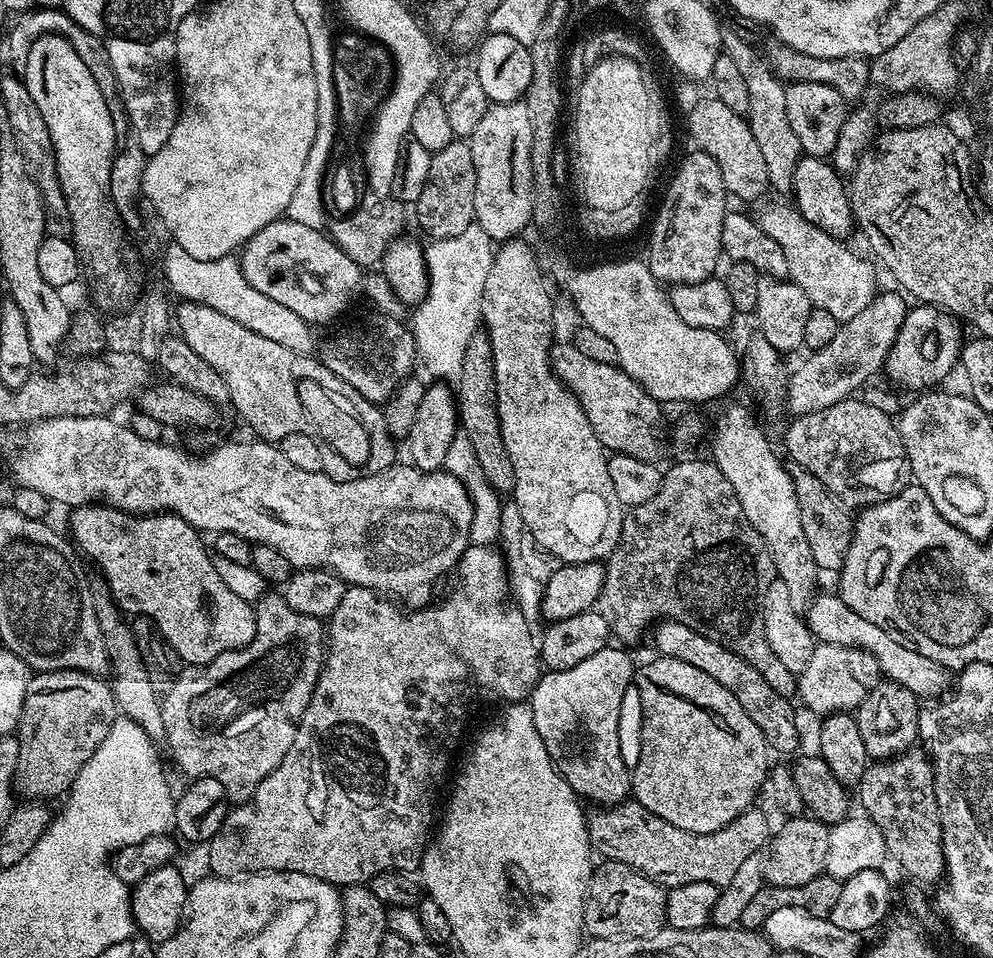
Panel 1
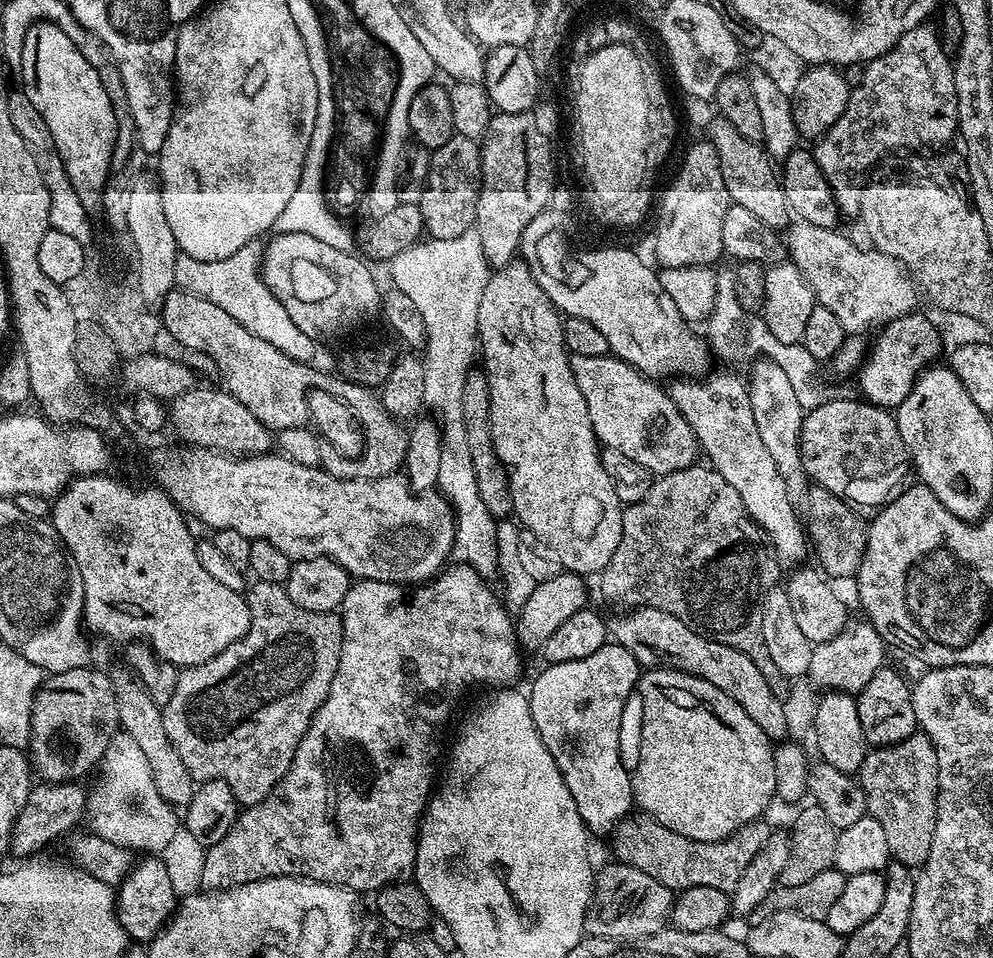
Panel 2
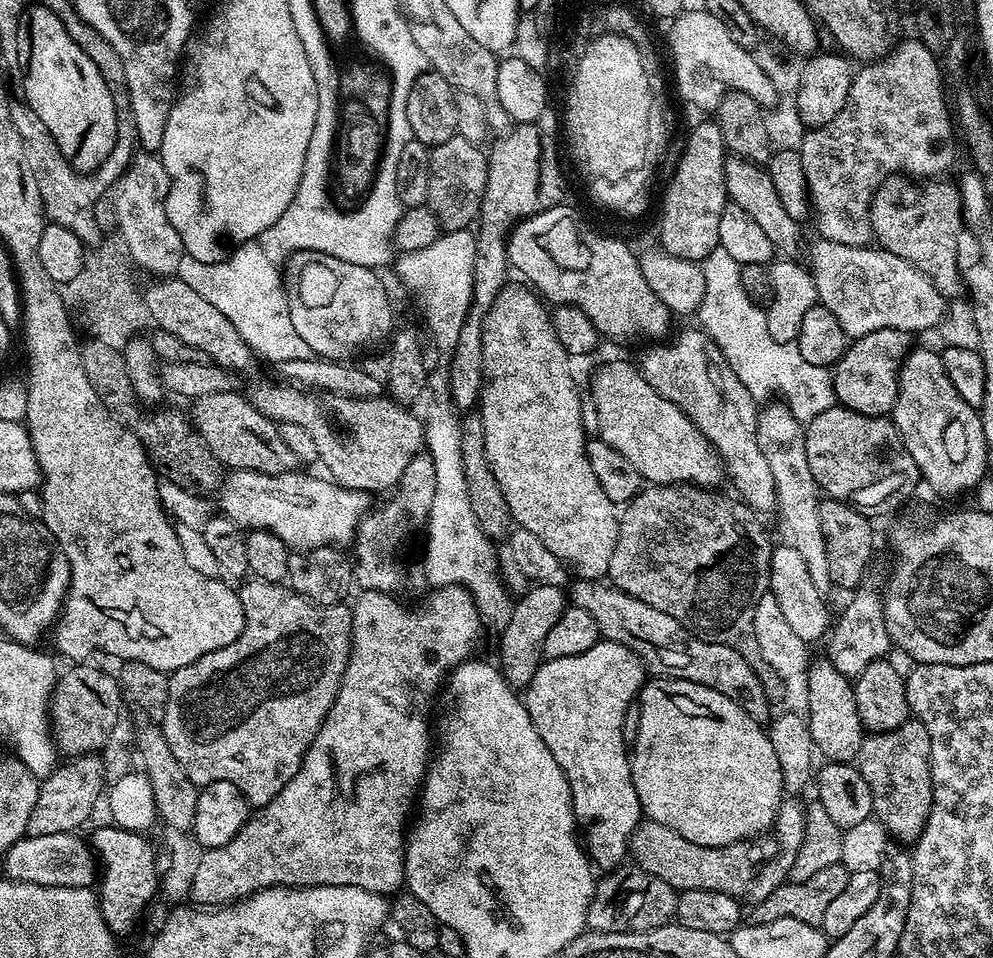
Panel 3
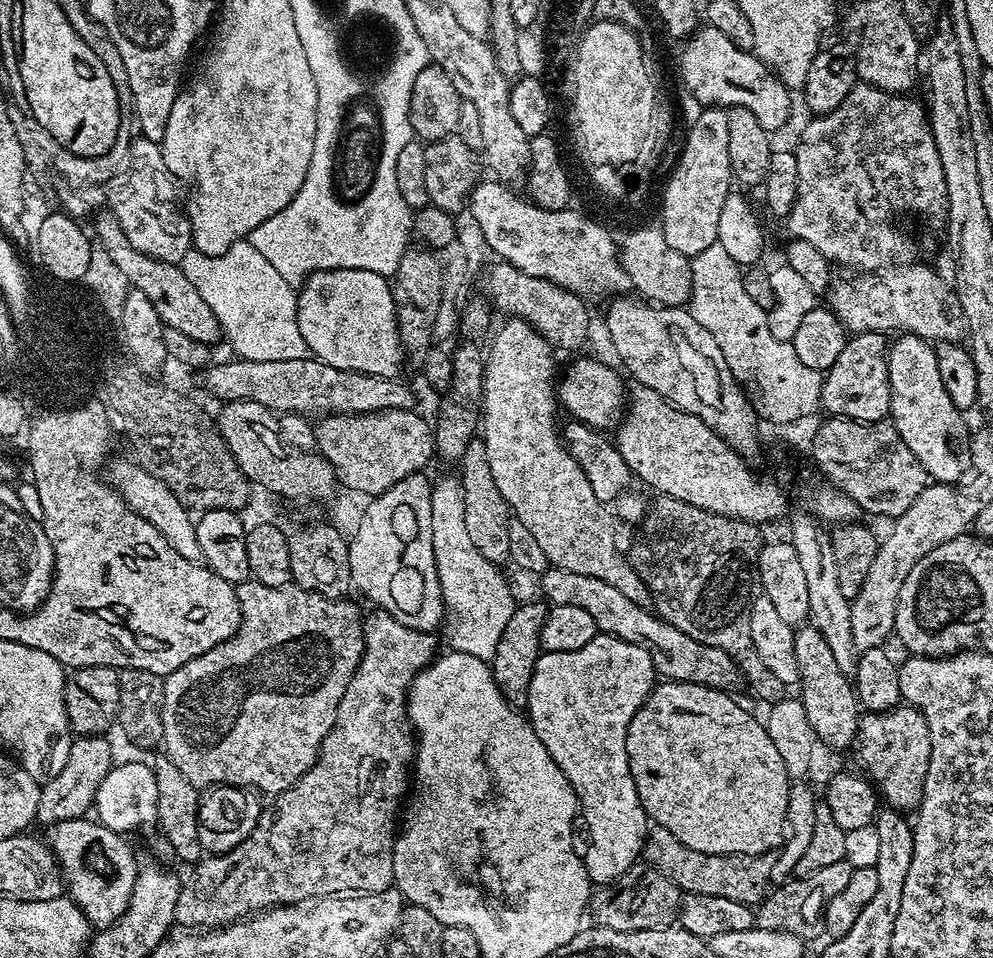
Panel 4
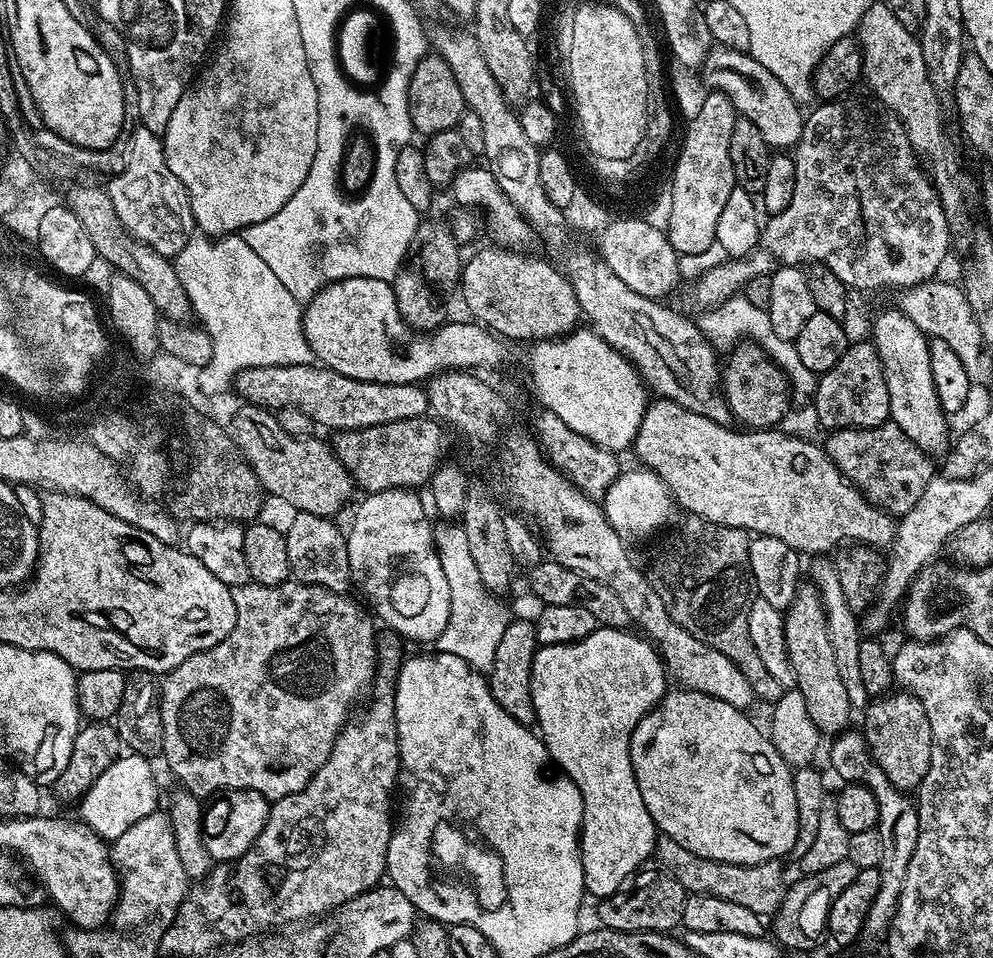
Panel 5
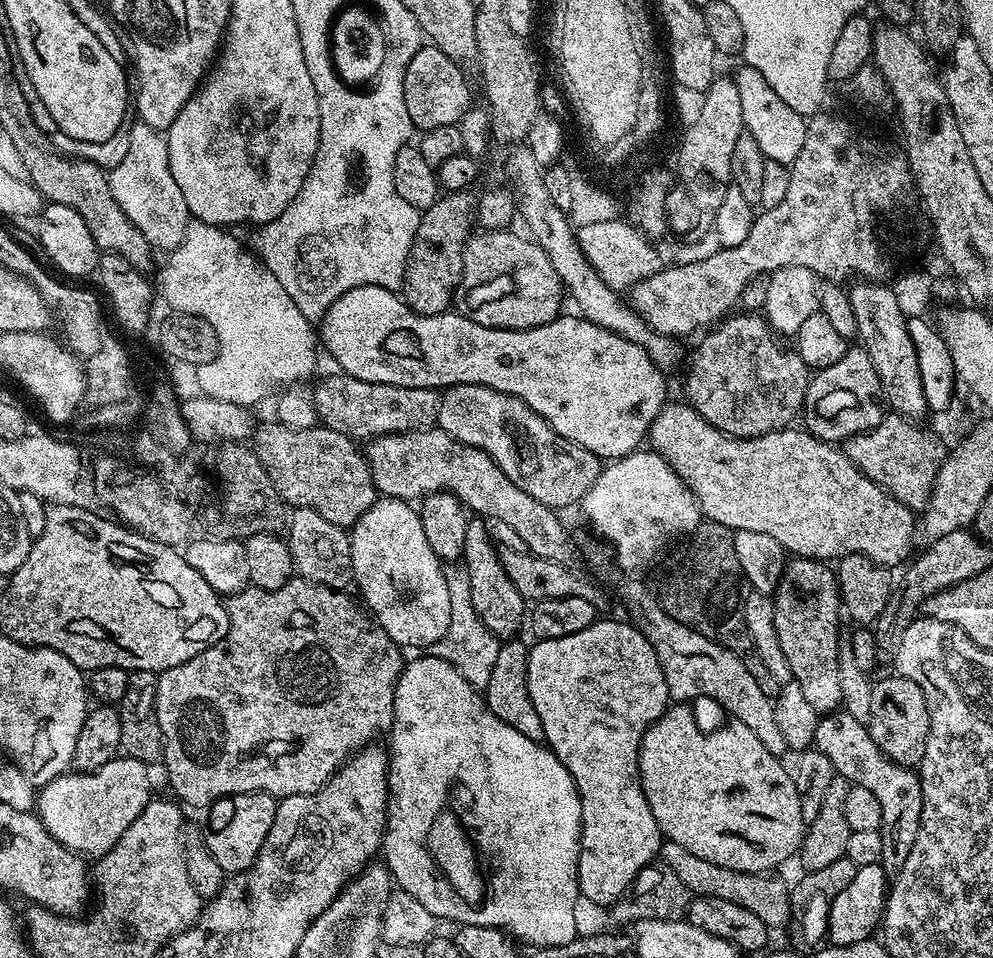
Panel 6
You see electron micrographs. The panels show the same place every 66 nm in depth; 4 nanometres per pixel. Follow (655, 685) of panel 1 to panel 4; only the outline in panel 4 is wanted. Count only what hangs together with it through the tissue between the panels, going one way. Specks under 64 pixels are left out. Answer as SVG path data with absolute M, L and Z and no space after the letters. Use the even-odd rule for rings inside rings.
M665 679L657 683L656 687L646 698L646 702L634 714L626 734L626 754L630 774L634 778L634 786L638 790L638 798L642 802L644 812L655 827L670 830L682 846L690 846L690 850L702 850L702 854L722 854L723 856L757 856L763 852L777 851L786 839L786 825L788 822L788 785L786 765L778 755L774 742L770 742L770 734L763 723L760 724L736 701L735 695L719 692L717 688L707 688L705 684L690 684L687 680Z

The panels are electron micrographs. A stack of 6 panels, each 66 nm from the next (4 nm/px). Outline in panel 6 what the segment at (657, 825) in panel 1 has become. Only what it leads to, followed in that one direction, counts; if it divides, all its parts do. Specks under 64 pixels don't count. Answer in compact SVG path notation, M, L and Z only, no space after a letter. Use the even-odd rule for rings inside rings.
M664 840L660 845L659 855L663 867L674 870L682 886L686 886L692 896L709 896L722 898L726 902L735 902L737 906L750 910L750 914L762 918L769 930L783 929L792 919L792 894L789 881L779 880L776 874L763 872L739 872L726 866L714 866L714 862L706 862L706 858L698 858L698 854L690 854L690 850L682 850L678 842Z

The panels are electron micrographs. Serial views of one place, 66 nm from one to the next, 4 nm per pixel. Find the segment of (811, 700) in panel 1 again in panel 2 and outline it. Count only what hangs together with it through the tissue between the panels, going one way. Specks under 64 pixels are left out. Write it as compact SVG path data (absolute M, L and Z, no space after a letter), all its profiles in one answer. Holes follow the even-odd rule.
M867 622L849 623L834 638L815 645L807 677L813 687L825 691L858 694L885 663L886 645L874 625Z

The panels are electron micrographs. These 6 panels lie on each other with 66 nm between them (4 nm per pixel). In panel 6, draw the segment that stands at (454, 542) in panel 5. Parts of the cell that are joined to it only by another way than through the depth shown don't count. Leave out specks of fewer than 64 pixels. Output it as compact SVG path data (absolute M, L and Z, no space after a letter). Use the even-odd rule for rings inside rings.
M452 566L445 571L444 577L450 590L450 626L437 644L431 645L431 655L450 662L477 690L482 690L490 682L490 673L498 658L501 641L485 626L482 618L474 610L470 598L470 578L463 566Z

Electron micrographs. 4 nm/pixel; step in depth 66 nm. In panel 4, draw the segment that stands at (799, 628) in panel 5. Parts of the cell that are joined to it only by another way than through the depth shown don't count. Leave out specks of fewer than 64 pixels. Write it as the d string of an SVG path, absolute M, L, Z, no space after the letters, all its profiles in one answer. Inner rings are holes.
M800 626L795 629L794 658L798 662L800 678L798 699L806 706L806 719L814 726L816 739L828 748L849 748L856 742L856 731L860 725L862 709L856 696L853 681L838 667L829 643L813 626Z

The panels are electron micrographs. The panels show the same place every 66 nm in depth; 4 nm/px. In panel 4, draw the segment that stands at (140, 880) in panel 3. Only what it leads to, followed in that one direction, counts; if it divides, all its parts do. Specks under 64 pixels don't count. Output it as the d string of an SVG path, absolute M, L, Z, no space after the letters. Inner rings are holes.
M92 818L47 825L47 843L63 875L67 895L86 914L93 929L109 928L128 909L134 894L138 863L136 852L119 832Z

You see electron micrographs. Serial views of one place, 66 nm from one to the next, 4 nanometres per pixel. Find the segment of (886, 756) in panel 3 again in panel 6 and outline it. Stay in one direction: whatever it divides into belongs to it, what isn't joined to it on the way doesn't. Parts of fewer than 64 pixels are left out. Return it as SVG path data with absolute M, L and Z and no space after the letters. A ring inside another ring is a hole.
M889 674L885 680L876 680L872 685L872 703L870 709L868 733L878 742L878 750L882 750L894 762L909 766L919 765L926 754L926 742L930 734L930 714L926 706L926 694L922 694L922 686L910 682L910 678Z

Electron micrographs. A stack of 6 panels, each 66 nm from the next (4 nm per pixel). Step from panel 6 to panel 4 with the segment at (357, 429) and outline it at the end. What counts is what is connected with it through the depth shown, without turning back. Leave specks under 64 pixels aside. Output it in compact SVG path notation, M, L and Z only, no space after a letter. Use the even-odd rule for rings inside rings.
M231 358L225 364L209 363L200 373L200 384L212 396L217 396L220 402L230 400L249 400L266 406L273 414L339 414L342 416L361 416L367 412L385 412L386 410L402 410L412 408L412 392L403 384L403 379L391 376L374 376L338 370L334 366L326 366L326 362L315 358L303 360L290 358L282 362L254 362Z

